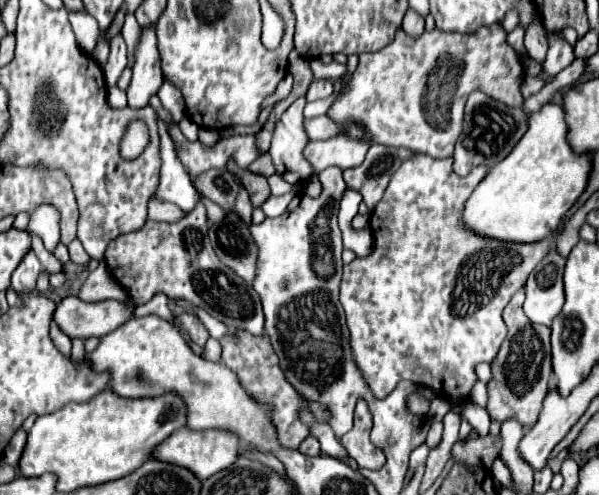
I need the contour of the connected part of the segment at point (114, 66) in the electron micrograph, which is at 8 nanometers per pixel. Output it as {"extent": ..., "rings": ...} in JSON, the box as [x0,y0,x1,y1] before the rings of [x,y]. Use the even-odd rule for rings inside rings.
{"extent":[103,34,127,96],"rings":[[[121,34],[111,38],[111,52],[109,52],[109,60],[103,66],[103,74],[105,74],[105,82],[107,82],[107,96],[109,90],[113,90],[113,86],[117,86],[117,78],[121,76],[123,68],[127,66],[127,46],[125,40],[121,38]]]}

